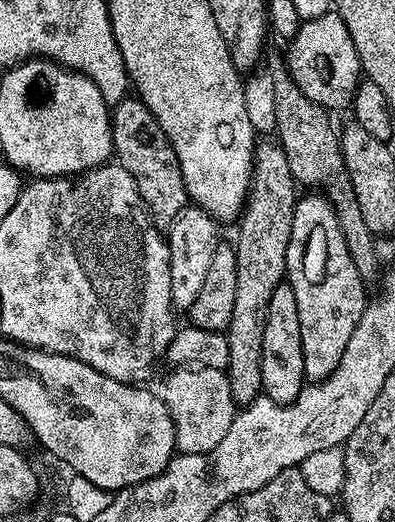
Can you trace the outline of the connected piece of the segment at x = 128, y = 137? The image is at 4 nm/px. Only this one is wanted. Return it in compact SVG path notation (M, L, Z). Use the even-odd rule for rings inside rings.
M126 96L122 102L112 107L111 125L116 161L124 170L131 172L141 203L145 205L150 218L158 228L172 226L187 205L187 195L175 148L171 148L163 128L159 128L159 120L151 116L147 104L143 104L140 98Z

